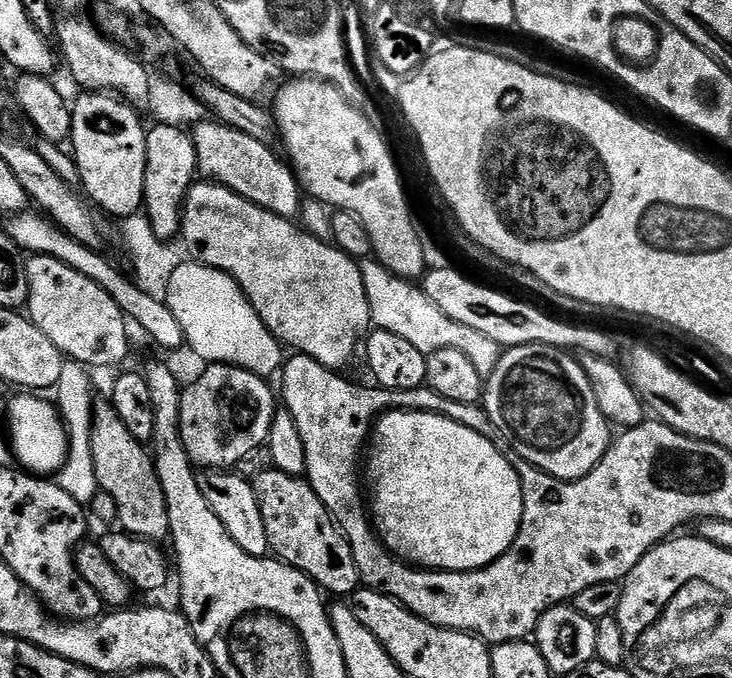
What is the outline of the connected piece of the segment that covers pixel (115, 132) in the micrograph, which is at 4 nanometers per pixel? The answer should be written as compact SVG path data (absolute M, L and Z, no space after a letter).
M84 92L71 105L71 155L76 157L79 187L97 209L117 218L139 213L144 207L146 182L146 124L127 100L107 92Z

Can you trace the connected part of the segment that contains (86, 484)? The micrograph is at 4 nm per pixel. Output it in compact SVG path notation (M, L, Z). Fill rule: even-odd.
M68 360L62 370L62 378L56 383L54 389L54 403L60 409L60 416L64 419L64 427L68 430L68 460L59 470L58 483L66 494L70 494L80 504L88 506L95 496L100 492L100 483L94 474L94 454L90 454L90 434L92 433L92 406L94 395L92 396L92 380L88 377L89 369L76 360Z

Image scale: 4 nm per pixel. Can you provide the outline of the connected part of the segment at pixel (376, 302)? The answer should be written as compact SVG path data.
M369 258L359 261L362 274L362 282L365 283L366 298L369 299L371 323L381 332L398 334L398 338L406 338L406 342L412 343L417 350L425 354L431 354L438 350L462 350L466 358L470 358L474 370L478 374L488 377L494 374L494 366L498 366L502 349L494 338L486 338L486 334L466 326L462 322L454 322L450 314L442 314L430 298L426 298L423 287L415 283L403 280L401 276L395 276L386 266L382 266L379 260Z

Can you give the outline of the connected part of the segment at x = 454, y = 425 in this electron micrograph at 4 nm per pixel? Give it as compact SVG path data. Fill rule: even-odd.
M393 410L385 412L383 416L377 419L370 433L370 444L371 447L372 444L376 447L372 452L372 457L369 460L367 457L366 460L366 488L370 493L370 516L374 521L376 535L388 547L392 555L400 557L409 565L419 566L424 570L475 572L478 568L492 564L499 556L506 554L506 550L510 550L522 522L522 510L524 509L522 486L514 466L505 458L504 453L496 449L496 445L491 444L482 434L478 434L458 422L450 422L450 418L440 415L438 412Z

